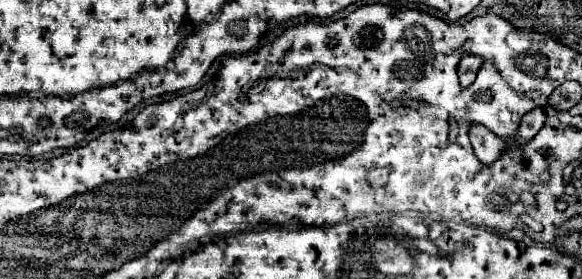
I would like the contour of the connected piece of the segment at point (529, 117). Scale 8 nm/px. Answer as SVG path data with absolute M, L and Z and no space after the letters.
M541 108L533 109L531 112L525 114L520 120L515 142L519 142L519 146L521 146L521 144L525 144L531 140L543 127L545 120L545 112Z

